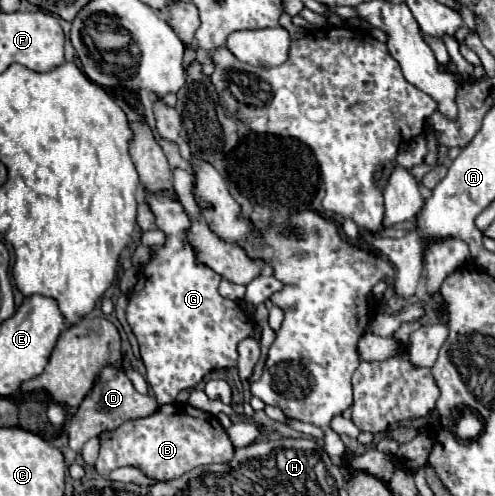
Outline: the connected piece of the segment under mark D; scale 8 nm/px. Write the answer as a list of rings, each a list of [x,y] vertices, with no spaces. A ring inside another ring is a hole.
[[[106,366],[100,374],[100,380],[96,382],[96,386],[92,388],[92,392],[86,396],[86,400],[80,404],[78,412],[74,414],[72,422],[70,422],[70,448],[74,452],[80,452],[82,446],[98,436],[104,430],[112,430],[118,428],[122,422],[132,420],[132,418],[142,418],[142,416],[150,416],[154,414],[158,408],[158,402],[152,396],[144,396],[138,394],[132,386],[132,382],[128,380],[128,376],[124,374],[124,370]]]

